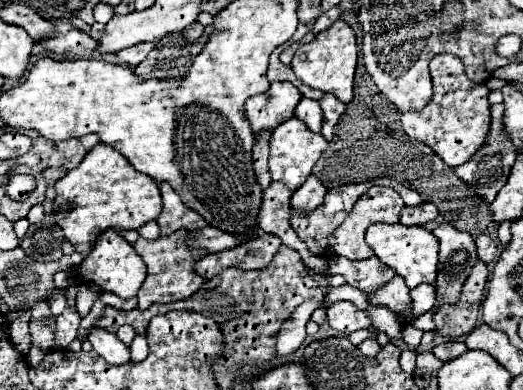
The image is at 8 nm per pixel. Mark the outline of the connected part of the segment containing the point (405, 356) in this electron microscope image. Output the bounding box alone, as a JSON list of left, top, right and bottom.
[400,350,416,374]

